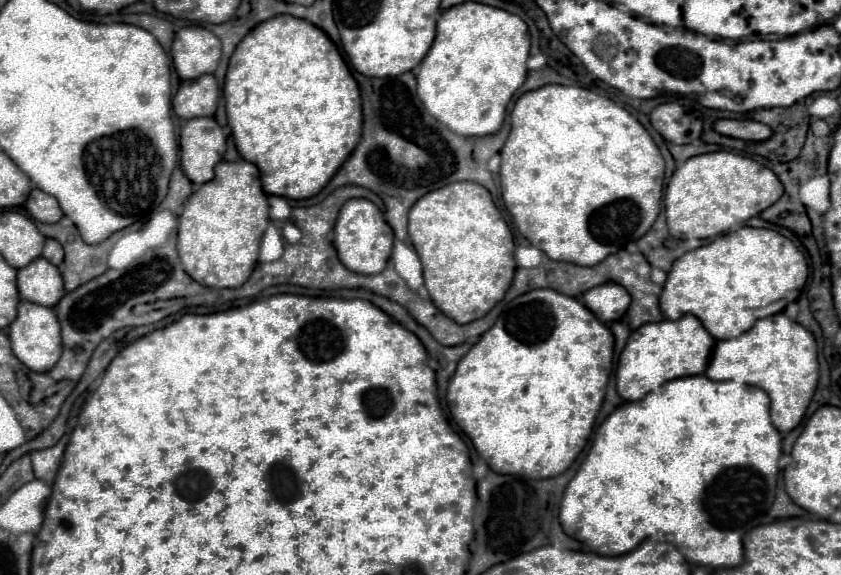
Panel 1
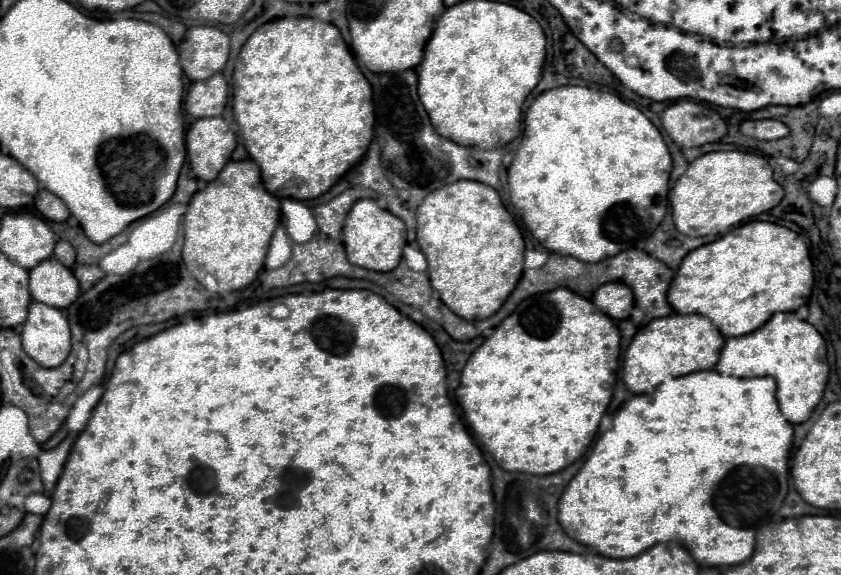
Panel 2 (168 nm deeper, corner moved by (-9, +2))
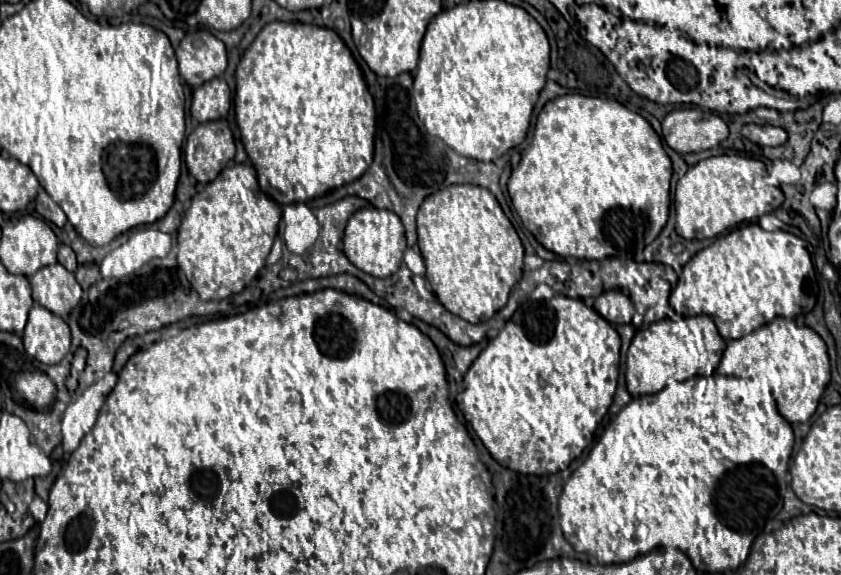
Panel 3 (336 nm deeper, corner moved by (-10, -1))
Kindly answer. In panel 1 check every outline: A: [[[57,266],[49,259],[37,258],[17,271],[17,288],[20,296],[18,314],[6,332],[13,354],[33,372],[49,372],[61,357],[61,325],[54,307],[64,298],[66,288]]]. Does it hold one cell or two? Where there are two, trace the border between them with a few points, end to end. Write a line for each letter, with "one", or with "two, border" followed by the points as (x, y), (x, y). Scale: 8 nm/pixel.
A: two, border (20, 301), (25, 299), (53, 308)

